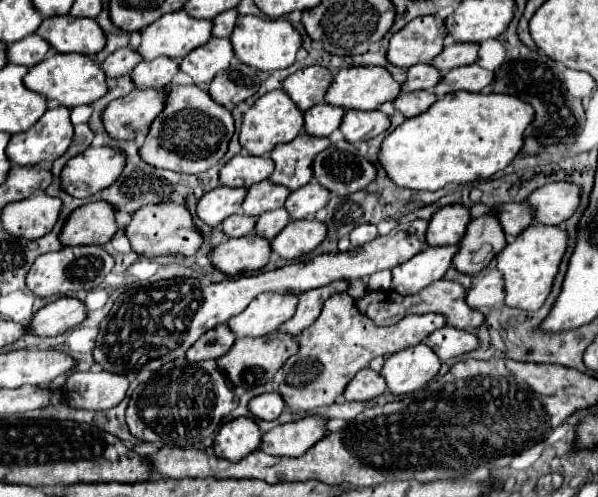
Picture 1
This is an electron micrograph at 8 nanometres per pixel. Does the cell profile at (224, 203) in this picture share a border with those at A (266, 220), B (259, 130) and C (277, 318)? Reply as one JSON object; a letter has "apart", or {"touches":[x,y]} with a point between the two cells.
{"A":"apart","B":"apart","C":"apart"}

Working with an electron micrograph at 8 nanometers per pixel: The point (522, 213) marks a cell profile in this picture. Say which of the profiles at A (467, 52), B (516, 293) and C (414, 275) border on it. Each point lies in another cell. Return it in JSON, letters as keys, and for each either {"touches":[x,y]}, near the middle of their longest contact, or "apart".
{"A":"apart","B":{"touches":[525,228]},"C":"apart"}

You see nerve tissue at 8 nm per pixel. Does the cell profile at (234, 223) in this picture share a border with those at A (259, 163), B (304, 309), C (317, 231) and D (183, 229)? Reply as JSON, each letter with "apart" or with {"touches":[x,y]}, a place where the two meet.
{"A":"apart","B":"apart","C":"apart","D":"apart"}

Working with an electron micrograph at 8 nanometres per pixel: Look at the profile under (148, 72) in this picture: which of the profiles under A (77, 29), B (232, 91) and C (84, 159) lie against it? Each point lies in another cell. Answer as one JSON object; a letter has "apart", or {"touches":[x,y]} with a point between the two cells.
{"A":"apart","B":"apart","C":"apart"}

